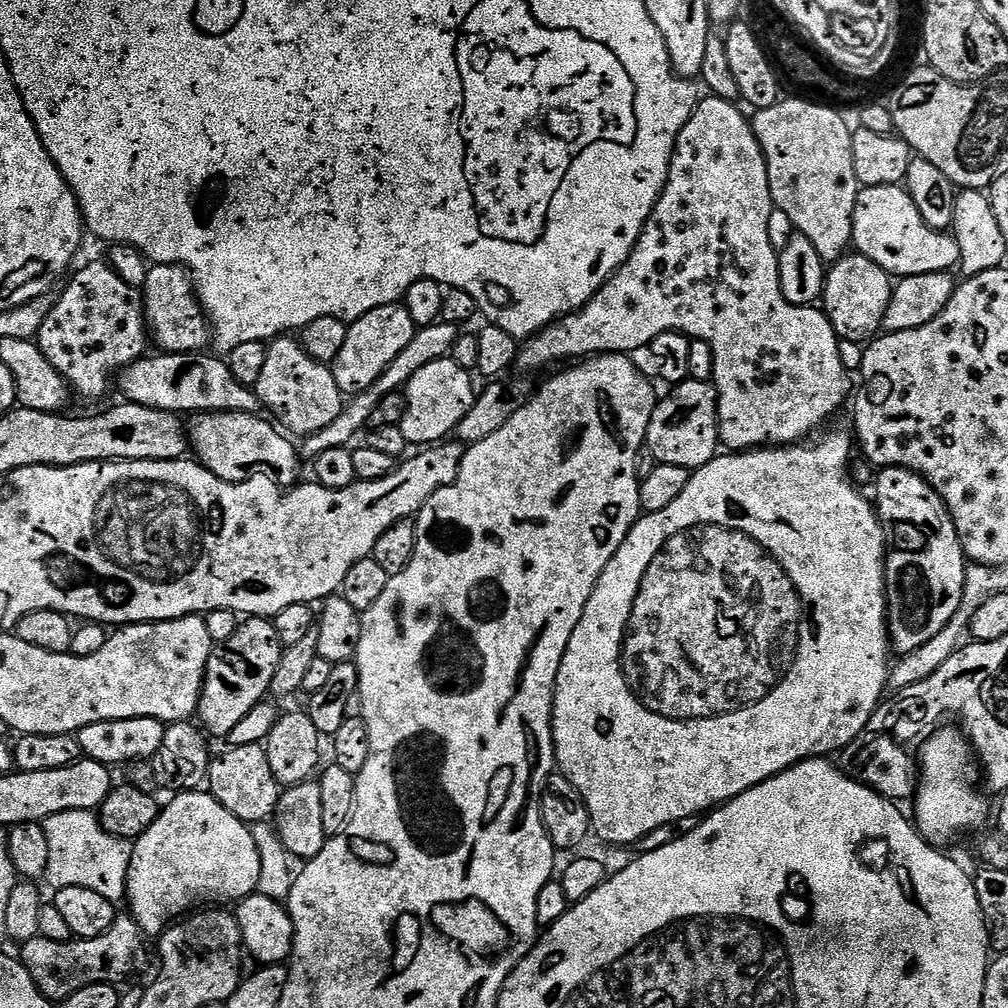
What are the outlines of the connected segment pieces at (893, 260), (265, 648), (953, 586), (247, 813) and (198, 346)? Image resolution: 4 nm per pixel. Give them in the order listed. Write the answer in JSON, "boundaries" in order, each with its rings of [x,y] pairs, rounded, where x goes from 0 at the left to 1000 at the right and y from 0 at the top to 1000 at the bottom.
{"boundaries":[[[[892,183],[853,188],[851,200],[847,204],[845,241],[852,253],[863,256],[863,260],[875,264],[875,268],[879,268],[886,276],[939,270],[947,267],[952,260],[951,244],[947,235],[940,230],[932,230],[919,224],[919,216],[911,212],[911,204],[907,204],[907,196],[903,196],[901,188]]],[[[266,613],[243,614],[232,633],[211,642],[196,703],[197,717],[207,731],[226,731],[228,724],[232,724],[232,720],[236,720],[236,716],[269,688],[279,646],[274,620]]],[[[873,464],[869,472],[869,492],[867,503],[873,512],[883,544],[889,549],[879,556],[881,577],[881,633],[886,648],[900,649],[919,641],[946,613],[956,595],[958,577],[958,553],[946,514],[938,498],[911,468],[902,464]]],[[[256,737],[227,741],[225,745],[209,755],[204,773],[205,785],[216,796],[220,796],[220,800],[224,800],[228,808],[232,808],[247,819],[269,814],[277,800],[280,780],[272,772],[272,764],[268,764],[265,741]]],[[[151,262],[147,268],[147,275],[141,287],[143,295],[143,315],[147,318],[147,328],[160,350],[201,350],[202,345],[211,336],[210,322],[206,319],[206,313],[194,294],[194,285],[190,283],[189,273],[185,266],[178,262]]]]}

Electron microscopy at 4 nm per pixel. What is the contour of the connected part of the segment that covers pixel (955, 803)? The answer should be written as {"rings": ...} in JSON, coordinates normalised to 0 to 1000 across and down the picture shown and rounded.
{"rings":[[[934,720],[916,735],[911,744],[911,781],[907,791],[907,820],[922,837],[944,837],[959,825],[968,825],[980,813],[980,794],[968,783],[974,763],[970,751],[955,725]]]}

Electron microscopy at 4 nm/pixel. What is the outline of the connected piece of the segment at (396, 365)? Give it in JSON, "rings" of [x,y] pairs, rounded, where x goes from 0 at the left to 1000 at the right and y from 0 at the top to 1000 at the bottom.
{"rings":[[[434,319],[425,325],[414,325],[411,335],[407,335],[407,339],[403,342],[403,347],[399,347],[399,351],[395,351],[395,355],[391,355],[391,359],[387,359],[385,366],[378,371],[375,379],[371,379],[371,383],[367,383],[367,387],[363,387],[358,393],[348,394],[342,400],[339,411],[335,411],[335,415],[331,415],[331,419],[327,419],[327,423],[323,423],[323,427],[315,427],[311,433],[301,434],[301,451],[303,453],[306,451],[306,454],[313,454],[323,446],[346,443],[350,439],[348,437],[361,424],[363,424],[362,426],[366,424],[375,399],[387,391],[404,386],[407,375],[411,375],[411,371],[415,371],[415,367],[419,367],[419,363],[427,363],[427,359],[435,359],[441,356],[447,350],[453,332],[453,322],[439,319]]]}

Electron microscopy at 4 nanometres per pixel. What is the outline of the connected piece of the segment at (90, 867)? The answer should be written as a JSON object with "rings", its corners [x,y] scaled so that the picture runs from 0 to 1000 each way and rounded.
{"rings":[[[63,805],[62,808],[54,808],[44,813],[42,820],[49,840],[46,873],[53,877],[53,882],[81,880],[84,883],[93,883],[94,886],[101,887],[103,891],[112,895],[122,894],[126,890],[131,837],[108,827],[101,820],[98,811],[92,805]]]}

